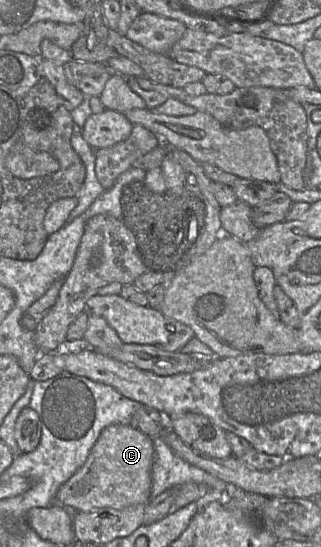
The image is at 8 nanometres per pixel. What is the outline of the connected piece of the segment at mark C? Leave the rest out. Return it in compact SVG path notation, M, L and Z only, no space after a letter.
M109 425L101 431L84 465L60 486L56 504L81 512L146 505L151 499L153 460L153 438L132 425Z

